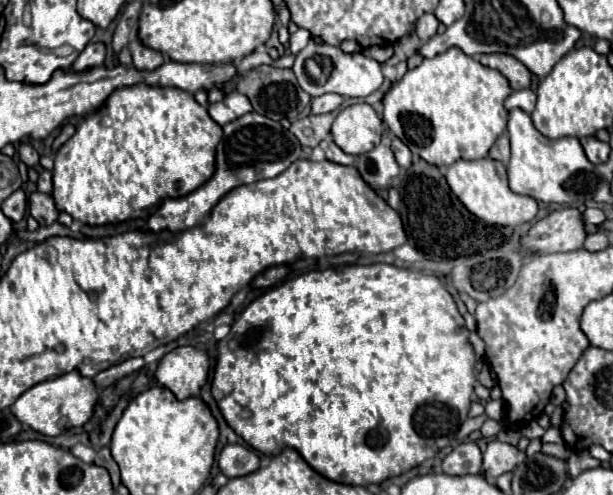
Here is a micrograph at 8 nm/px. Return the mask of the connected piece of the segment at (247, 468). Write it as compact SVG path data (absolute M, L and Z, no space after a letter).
M229 444L221 450L219 468L227 478L245 476L245 474L251 474L259 468L259 456L245 446Z

